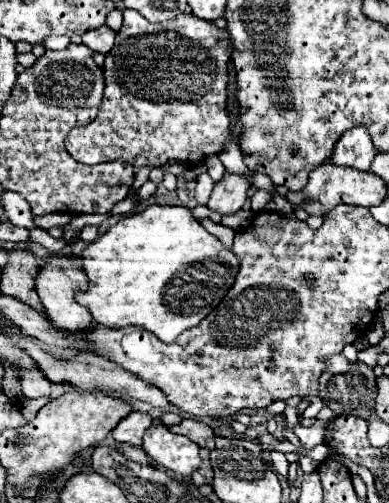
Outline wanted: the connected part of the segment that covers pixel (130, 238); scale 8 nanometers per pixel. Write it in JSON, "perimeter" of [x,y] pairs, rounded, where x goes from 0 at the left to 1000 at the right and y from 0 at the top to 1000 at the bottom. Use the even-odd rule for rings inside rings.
{"perimeter":[[[383,410],[378,417],[368,417],[362,425],[347,425],[347,429],[326,429],[326,433],[311,433],[296,449],[285,449],[265,469],[254,469],[239,485],[229,485],[213,505],[213,537],[224,545],[224,557],[229,557],[229,569],[224,577],[198,577],[193,581],[193,596],[219,608],[239,636],[265,648],[265,652],[321,652],[321,648],[357,648],[388,664],[398,664],[409,676],[419,680],[445,680],[455,664],[465,664],[470,656],[486,656],[496,648],[512,648],[517,636],[578,592],[584,577],[599,569],[604,561],[604,545],[614,541],[614,517],[604,517],[604,505],[594,497],[584,497],[548,465],[537,465],[486,421],[486,414],[470,414],[470,410]]]}

